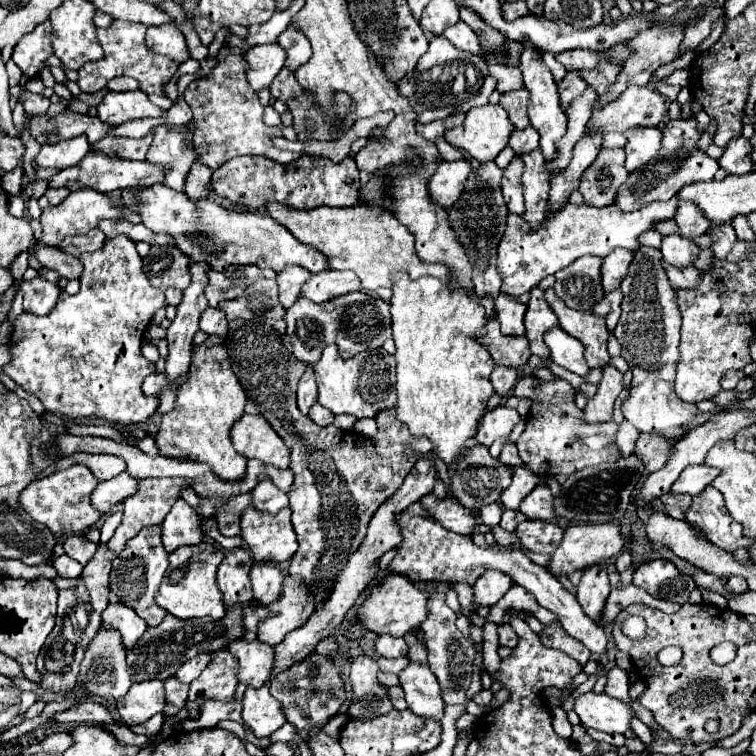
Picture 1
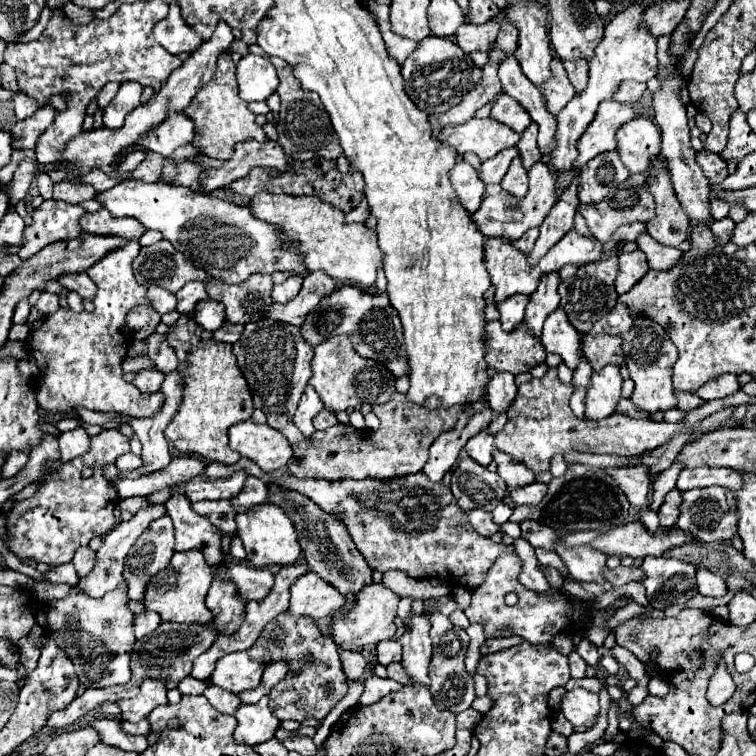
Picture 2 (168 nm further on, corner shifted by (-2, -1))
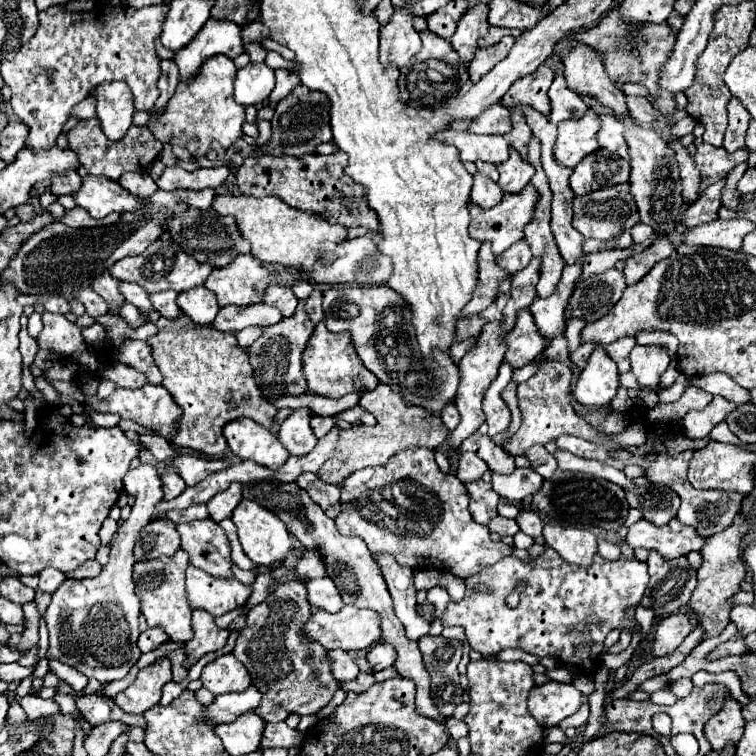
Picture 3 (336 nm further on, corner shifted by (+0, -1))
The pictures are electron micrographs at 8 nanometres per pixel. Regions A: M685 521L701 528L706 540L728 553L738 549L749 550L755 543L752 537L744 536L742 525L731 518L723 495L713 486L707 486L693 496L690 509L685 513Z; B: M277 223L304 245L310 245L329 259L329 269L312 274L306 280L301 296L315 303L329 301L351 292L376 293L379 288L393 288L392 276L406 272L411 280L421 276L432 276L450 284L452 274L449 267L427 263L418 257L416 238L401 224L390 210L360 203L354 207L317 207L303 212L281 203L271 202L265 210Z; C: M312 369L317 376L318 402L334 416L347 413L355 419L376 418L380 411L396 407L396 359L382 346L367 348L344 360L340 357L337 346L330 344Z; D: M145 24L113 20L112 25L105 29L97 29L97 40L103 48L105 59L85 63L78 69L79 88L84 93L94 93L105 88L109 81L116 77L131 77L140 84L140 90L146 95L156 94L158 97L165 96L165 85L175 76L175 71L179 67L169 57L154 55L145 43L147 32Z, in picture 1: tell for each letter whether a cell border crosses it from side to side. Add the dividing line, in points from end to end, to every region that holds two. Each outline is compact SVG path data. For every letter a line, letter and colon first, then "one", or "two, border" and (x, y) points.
A: one
B: two, border (329, 269), (351, 270), (356, 275), (363, 290)
C: one
D: one

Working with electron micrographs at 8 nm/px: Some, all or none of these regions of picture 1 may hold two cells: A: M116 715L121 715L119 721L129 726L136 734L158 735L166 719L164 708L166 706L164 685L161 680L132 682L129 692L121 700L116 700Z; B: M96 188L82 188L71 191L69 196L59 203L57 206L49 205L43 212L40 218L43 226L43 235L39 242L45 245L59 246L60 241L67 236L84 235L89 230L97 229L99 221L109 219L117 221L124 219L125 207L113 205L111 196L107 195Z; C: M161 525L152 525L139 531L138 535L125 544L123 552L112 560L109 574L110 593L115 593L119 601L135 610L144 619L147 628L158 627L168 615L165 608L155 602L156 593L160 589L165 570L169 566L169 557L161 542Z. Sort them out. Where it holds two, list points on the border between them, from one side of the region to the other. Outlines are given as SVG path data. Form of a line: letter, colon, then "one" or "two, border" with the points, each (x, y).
A: two, border (163, 713), (157, 712), (143, 723), (134, 724), (130, 728)
B: one
C: one

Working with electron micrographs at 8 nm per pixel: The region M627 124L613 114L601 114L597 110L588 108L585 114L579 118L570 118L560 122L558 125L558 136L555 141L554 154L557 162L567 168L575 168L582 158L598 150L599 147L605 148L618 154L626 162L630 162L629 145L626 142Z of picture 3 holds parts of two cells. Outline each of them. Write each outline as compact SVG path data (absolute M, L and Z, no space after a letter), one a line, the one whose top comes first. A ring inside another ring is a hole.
M588 108L579 118L570 118L558 125L554 154L557 162L575 168L582 158L600 147L597 134L602 126L601 112Z
M603 114L600 133L597 134L600 147L618 154L626 162L630 162L629 145L626 142L627 124L613 114Z

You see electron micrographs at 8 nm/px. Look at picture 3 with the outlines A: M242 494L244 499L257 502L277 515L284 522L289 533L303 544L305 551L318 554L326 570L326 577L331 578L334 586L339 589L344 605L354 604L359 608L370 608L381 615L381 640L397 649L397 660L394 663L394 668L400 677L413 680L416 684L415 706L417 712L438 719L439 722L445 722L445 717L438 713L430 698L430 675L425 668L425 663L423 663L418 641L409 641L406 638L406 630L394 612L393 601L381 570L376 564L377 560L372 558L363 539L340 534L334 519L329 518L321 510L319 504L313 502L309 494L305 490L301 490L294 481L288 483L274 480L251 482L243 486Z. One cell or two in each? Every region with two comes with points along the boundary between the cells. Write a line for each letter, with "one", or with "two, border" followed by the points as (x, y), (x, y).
A: one

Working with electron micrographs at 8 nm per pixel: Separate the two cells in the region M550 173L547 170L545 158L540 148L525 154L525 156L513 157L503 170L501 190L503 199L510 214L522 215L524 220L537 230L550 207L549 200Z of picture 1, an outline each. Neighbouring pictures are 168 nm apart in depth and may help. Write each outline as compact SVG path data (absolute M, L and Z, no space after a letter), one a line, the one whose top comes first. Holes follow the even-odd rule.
M540 148L522 156L525 171L522 175L525 211L524 220L537 230L550 207L550 173Z
M515 156L503 170L501 190L510 214L522 215L525 211L522 175L525 164L522 157Z

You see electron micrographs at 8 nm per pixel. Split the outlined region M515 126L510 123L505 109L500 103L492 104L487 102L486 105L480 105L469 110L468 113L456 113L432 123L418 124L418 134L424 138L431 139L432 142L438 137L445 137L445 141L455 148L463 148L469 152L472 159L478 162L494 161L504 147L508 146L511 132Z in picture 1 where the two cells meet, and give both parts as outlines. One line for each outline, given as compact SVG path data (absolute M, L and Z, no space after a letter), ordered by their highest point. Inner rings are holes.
M487 102L486 105L480 105L469 110L468 113L464 114L463 124L458 128L446 131L442 137L445 137L445 141L451 146L467 150L470 158L476 159L478 162L488 162L494 161L501 150L508 146L511 132L515 129L500 103Z
M456 113L456 115L450 115L450 117L444 119L432 121L432 123L418 124L418 134L435 142L435 140L441 137L446 131L461 126L463 120L464 113Z

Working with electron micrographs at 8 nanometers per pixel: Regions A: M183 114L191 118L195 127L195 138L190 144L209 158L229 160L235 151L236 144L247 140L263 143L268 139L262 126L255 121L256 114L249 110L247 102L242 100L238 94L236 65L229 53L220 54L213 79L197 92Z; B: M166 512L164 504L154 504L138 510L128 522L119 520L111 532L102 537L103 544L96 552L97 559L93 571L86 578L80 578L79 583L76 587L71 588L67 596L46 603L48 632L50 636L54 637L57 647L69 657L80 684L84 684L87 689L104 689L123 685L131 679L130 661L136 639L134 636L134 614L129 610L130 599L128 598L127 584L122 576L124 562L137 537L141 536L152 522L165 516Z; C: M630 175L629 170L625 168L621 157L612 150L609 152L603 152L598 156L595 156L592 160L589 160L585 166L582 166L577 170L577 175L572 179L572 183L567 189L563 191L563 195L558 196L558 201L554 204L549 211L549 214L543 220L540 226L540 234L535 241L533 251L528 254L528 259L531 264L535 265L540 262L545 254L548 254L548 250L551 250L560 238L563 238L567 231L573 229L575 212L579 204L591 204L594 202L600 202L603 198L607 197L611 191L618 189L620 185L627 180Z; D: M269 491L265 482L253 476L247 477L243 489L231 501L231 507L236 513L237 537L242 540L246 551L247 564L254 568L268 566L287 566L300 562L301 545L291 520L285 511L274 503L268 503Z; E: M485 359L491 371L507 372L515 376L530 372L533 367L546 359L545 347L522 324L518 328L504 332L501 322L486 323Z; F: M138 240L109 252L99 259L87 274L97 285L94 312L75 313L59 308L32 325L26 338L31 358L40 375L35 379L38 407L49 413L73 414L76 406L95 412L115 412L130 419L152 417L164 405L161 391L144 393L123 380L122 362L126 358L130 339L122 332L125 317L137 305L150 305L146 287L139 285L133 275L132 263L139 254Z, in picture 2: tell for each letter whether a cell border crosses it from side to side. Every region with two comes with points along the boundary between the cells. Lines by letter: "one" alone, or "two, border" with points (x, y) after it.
A: one
B: two, border (124, 581), (121, 581), (109, 592), (97, 598), (76, 587)
C: two, border (577, 174), (577, 199), (580, 203)
D: two, border (267, 503), (258, 503), (236, 513)
E: one
F: one

